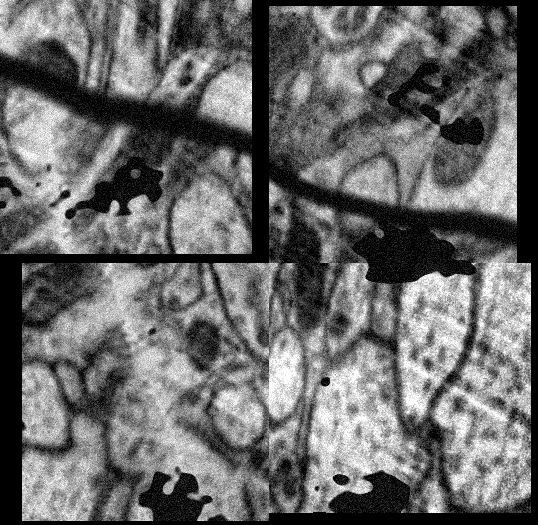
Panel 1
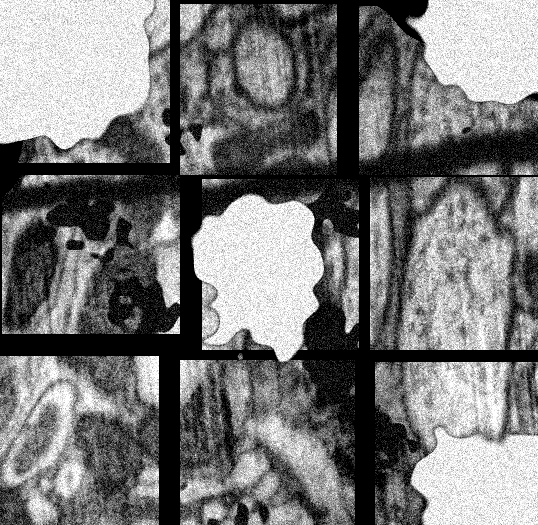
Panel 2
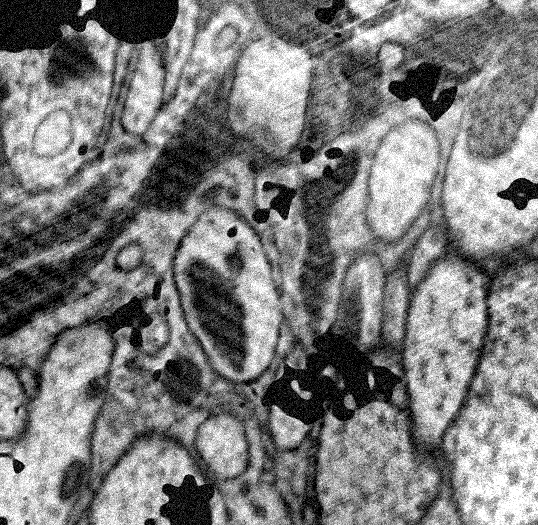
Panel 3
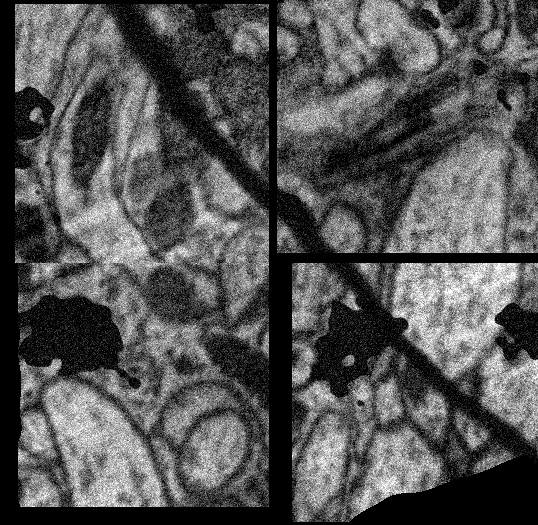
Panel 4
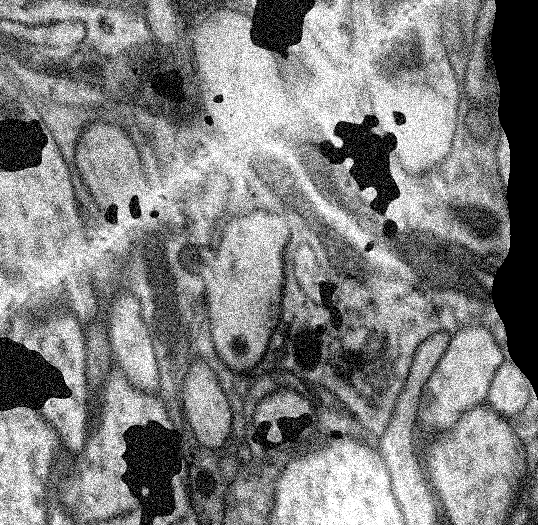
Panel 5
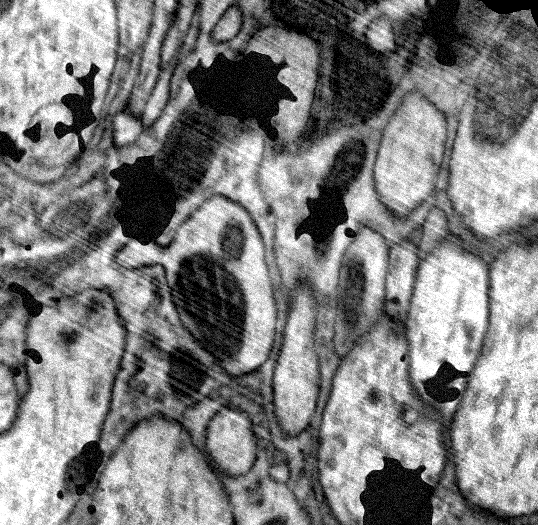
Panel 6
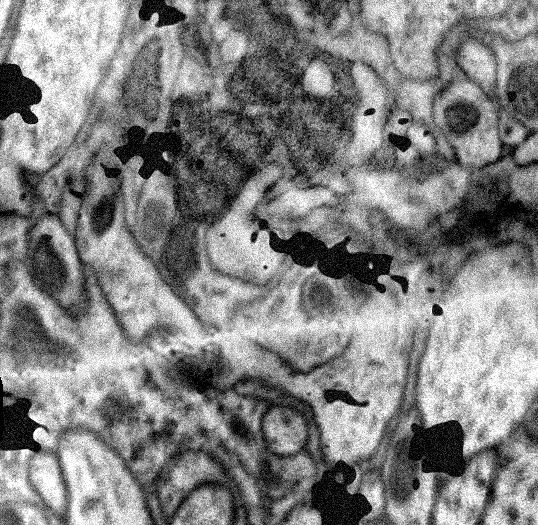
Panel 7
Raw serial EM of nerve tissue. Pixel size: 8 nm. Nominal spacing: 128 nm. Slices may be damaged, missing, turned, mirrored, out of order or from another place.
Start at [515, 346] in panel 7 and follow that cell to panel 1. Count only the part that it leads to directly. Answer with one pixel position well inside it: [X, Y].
[483, 185]

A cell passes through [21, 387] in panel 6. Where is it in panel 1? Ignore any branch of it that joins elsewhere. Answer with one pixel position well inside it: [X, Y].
[71, 381]

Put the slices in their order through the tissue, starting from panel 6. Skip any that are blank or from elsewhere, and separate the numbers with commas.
6, 3, 1, 5, 2, 4, 7

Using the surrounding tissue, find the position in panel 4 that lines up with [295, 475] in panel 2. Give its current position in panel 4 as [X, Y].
[360, 62]

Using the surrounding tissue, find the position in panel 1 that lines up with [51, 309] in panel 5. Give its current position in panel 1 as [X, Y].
[426, 294]

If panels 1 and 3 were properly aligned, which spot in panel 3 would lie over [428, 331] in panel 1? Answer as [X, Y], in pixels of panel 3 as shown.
[434, 372]

